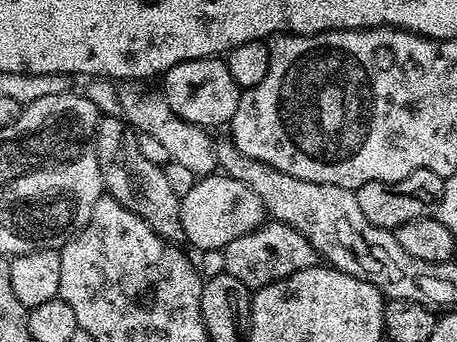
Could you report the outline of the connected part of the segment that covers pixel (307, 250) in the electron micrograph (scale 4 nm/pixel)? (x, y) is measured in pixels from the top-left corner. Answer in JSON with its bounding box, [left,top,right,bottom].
[223,220,318,292]

